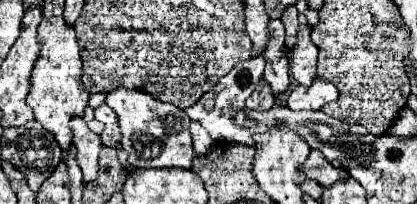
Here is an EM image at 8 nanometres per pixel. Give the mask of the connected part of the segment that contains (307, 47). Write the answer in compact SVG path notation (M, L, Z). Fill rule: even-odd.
M302 27L298 31L298 41L292 49L290 59L290 73L292 77L308 87L316 79L316 61L318 61L318 47L310 41L310 27Z

